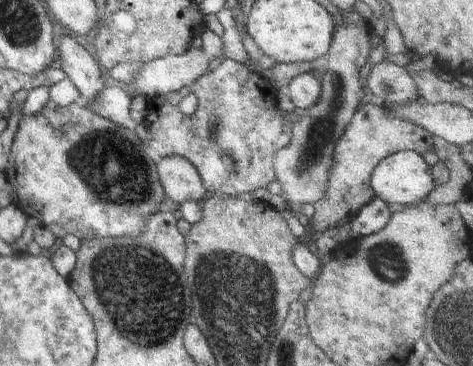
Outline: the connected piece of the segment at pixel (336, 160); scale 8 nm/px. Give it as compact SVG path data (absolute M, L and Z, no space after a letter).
M366 99L353 115L353 119L342 137L339 137L335 151L333 151L333 169L330 180L327 181L327 191L320 201L314 204L315 215L309 232L324 233L329 227L338 226L339 221L351 220L371 199L375 193L371 188L371 173L379 161L399 151L417 151L423 156L426 152L433 152L433 135L423 127L393 117L387 106L373 99Z

